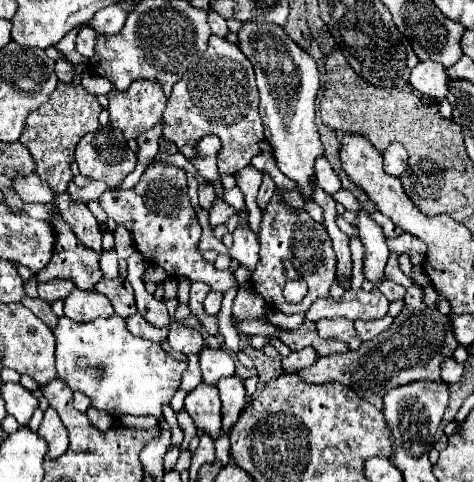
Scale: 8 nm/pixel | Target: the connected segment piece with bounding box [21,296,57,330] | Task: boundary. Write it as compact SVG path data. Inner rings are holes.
M25 296L23 300L21 300L29 310L33 310L35 314L37 314L37 318L39 320L43 320L51 330L55 328L55 324L57 324L57 316L53 314L53 310L51 310L51 306L45 302L45 300L41 300L41 298L29 298L29 296Z

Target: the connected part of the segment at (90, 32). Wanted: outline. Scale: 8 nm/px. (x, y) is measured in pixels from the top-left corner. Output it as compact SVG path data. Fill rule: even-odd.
M90 27L83 28L77 35L76 49L77 51L90 58L95 53L96 32Z

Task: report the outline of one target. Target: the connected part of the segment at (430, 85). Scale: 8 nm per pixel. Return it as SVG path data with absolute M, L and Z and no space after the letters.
M427 60L427 62L419 62L413 68L411 78L409 78L409 84L415 90L419 90L421 94L427 94L427 96L431 96L435 100L441 100L449 92L451 78L447 76L443 64L437 64L433 60Z

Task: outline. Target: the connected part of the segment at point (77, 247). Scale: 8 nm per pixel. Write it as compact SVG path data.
M53 216L49 224L57 232L57 244L53 244L53 260L35 274L37 282L69 278L81 290L95 290L95 284L103 278L97 252L85 248L61 216Z

